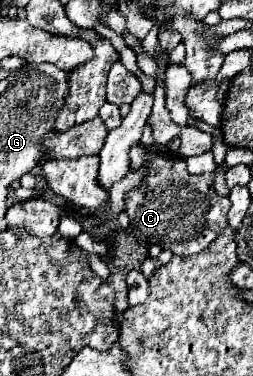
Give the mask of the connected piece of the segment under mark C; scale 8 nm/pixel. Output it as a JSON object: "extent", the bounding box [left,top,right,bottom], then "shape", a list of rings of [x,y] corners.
{"extent":[126,144,230,256],"shape":[[[142,144],[130,150],[130,168],[148,166],[142,182],[126,194],[126,214],[130,216],[130,232],[142,244],[158,244],[180,256],[192,256],[202,252],[214,238],[228,226],[226,214],[230,200],[222,198],[214,190],[214,174],[194,176],[188,172],[184,158],[164,156]]]}

